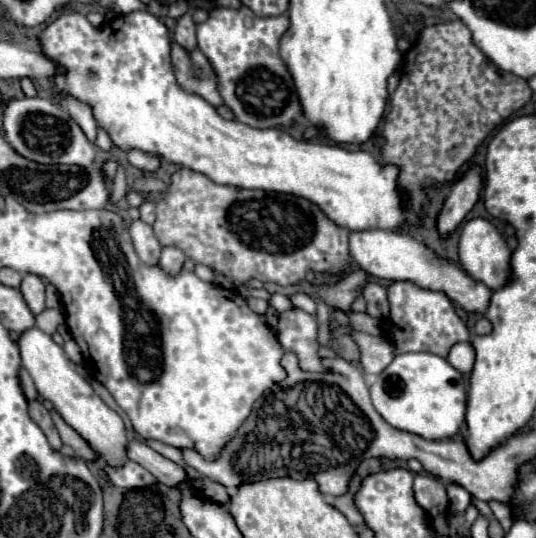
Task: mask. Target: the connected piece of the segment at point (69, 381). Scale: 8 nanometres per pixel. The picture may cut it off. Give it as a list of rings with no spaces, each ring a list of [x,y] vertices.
[[[33,327],[33,329],[27,329],[25,333],[21,333],[17,345],[19,345],[19,351],[21,351],[21,363],[29,371],[39,395],[53,403],[55,411],[73,429],[77,429],[77,433],[81,433],[81,437],[85,437],[85,441],[89,441],[93,451],[103,461],[107,461],[109,465],[123,465],[125,459],[127,459],[125,457],[127,435],[125,435],[125,427],[123,427],[121,417],[115,411],[111,411],[101,401],[101,397],[93,391],[93,387],[77,373],[75,363],[69,361],[69,357],[53,341],[53,337],[43,333],[41,329]]]

